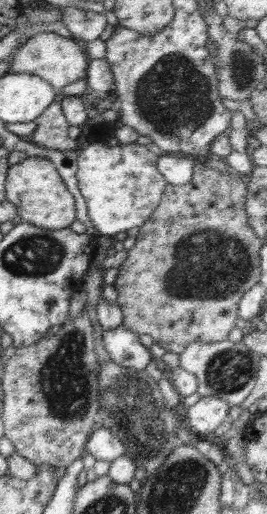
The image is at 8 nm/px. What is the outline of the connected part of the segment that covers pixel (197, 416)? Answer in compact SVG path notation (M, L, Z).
M206 396L188 408L187 423L194 434L208 435L212 439L213 433L227 420L231 406L217 397Z

